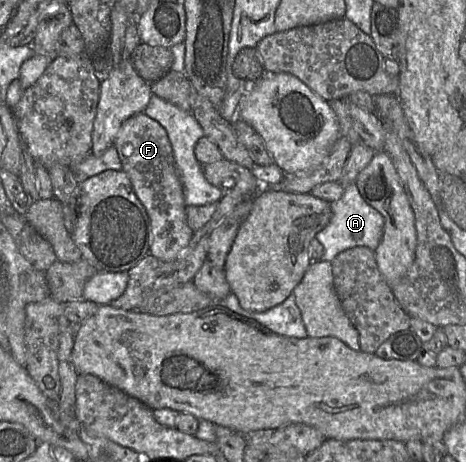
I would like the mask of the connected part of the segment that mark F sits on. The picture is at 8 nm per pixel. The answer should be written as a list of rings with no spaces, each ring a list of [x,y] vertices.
[[[141,112],[122,124],[114,145],[122,163],[122,170],[128,175],[150,220],[152,241],[149,255],[163,261],[176,259],[189,244],[194,231],[187,224],[183,188],[166,130]]]

